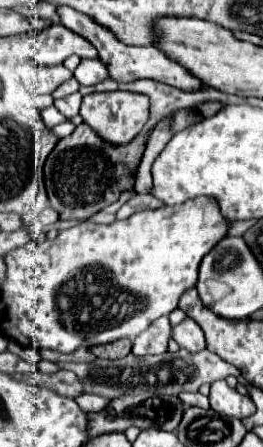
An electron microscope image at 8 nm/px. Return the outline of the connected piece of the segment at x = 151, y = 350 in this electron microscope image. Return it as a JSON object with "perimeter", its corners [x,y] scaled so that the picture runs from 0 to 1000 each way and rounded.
{"perimeter":[[[605,709],[567,736],[529,745],[506,763],[506,790],[544,794],[605,794],[635,785],[635,763],[650,754],[643,709]]]}

